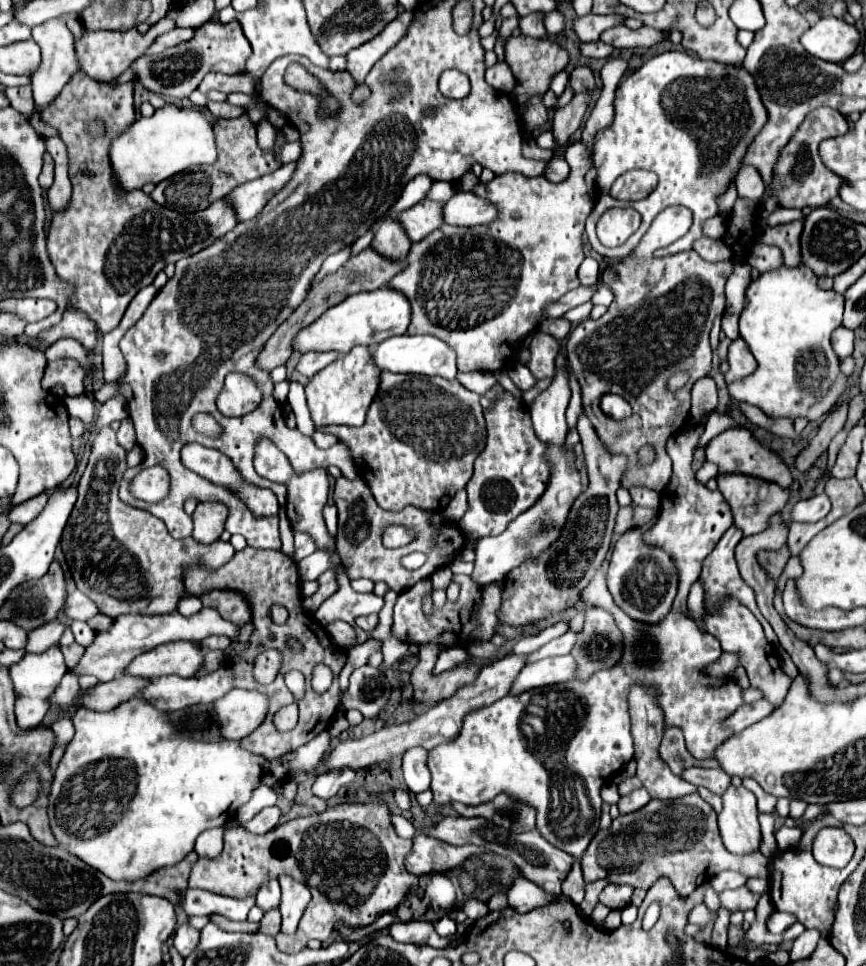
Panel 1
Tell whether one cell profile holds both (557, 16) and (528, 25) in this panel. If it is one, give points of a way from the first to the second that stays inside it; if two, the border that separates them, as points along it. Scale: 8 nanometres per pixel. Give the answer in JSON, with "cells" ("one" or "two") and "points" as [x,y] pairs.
{"cells":"two","points":[[544,14],[543,23],[546,27],[547,35],[549,37]]}

